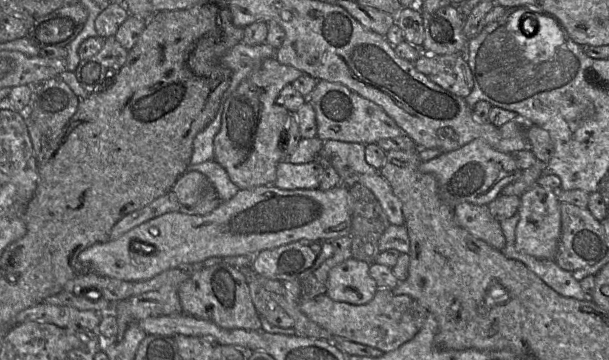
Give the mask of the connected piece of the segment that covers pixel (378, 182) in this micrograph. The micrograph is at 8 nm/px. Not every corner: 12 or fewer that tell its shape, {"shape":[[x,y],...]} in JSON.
{"shape":[[382,175],[356,182],[375,195],[390,225],[404,225],[402,203]]}

